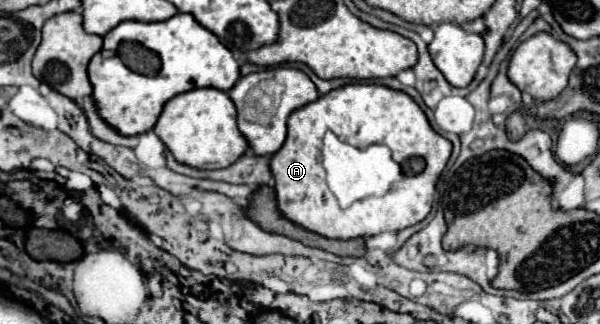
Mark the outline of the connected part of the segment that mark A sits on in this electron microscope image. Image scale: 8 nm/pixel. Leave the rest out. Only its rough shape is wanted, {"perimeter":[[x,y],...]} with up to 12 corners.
{"perimeter":[[406,92],[290,114],[278,208],[350,240],[422,222],[452,142]]}

